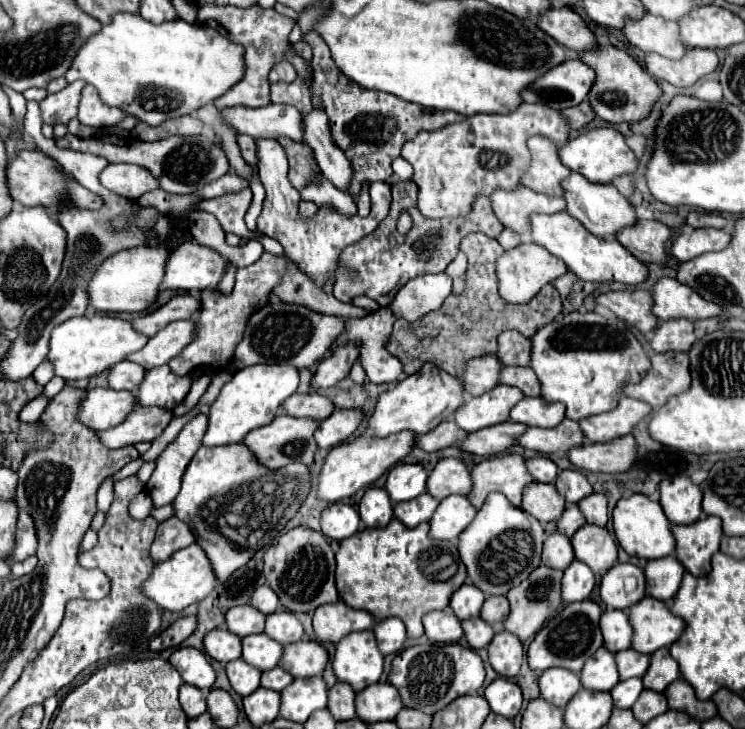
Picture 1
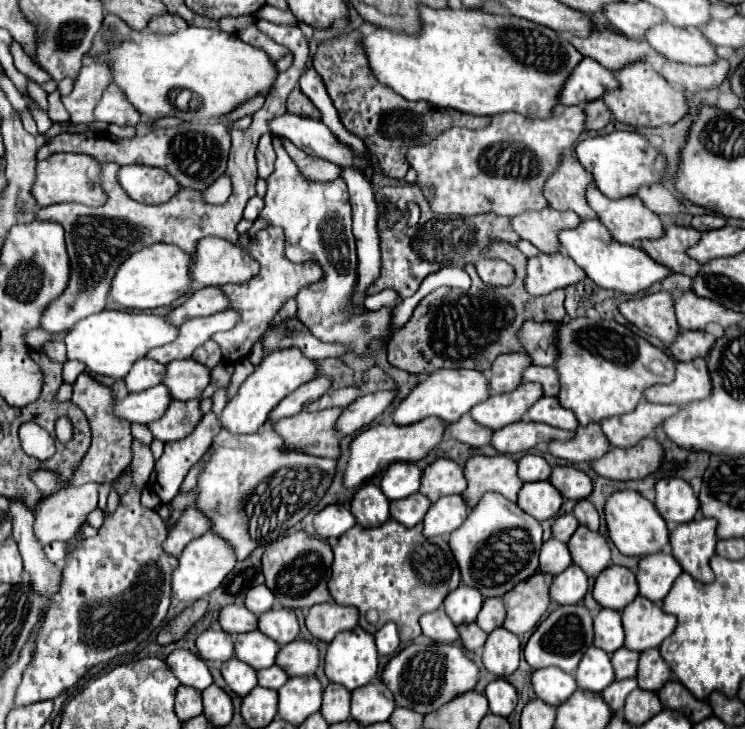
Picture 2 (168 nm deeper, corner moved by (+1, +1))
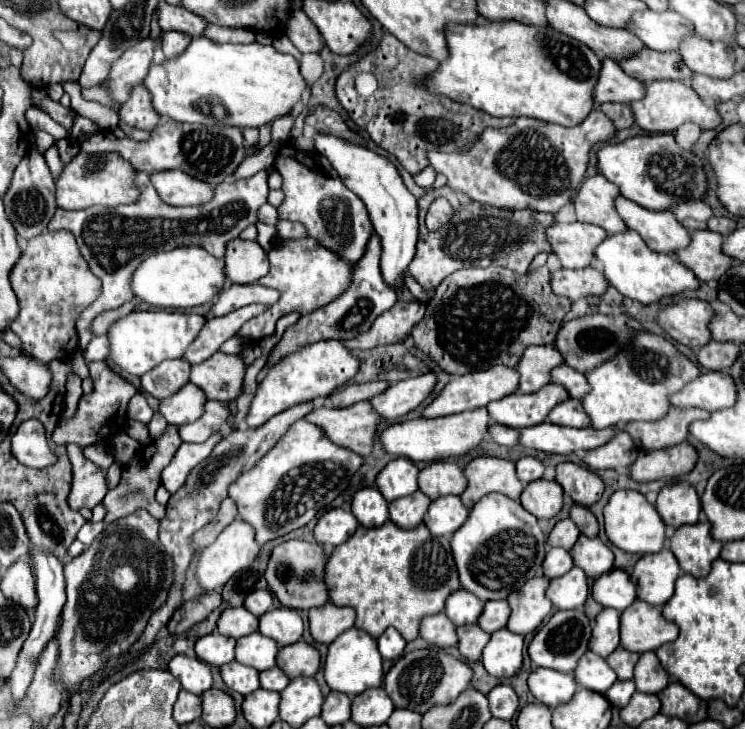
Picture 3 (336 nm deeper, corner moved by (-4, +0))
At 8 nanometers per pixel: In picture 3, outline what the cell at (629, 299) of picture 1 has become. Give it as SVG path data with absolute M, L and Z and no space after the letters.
M683 299L659 309L657 323L677 343L699 351L711 339L707 329L709 315L713 315L713 309L707 301Z

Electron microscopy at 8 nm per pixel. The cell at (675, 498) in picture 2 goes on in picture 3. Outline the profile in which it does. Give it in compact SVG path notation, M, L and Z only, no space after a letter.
M687 481L669 483L659 491L655 503L661 519L671 527L681 527L685 523L697 523L701 513L701 499L693 485Z

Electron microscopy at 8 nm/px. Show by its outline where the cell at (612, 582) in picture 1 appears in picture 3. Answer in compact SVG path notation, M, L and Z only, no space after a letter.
M613 569L595 579L593 597L603 607L625 611L625 607L629 607L635 601L637 589L623 569Z

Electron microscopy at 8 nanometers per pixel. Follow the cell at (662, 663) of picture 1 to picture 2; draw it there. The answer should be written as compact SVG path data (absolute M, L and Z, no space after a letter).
M656 648L652 650L644 650L640 654L640 662L638 662L638 688L650 690L650 692L658 692L668 680L670 680L672 672L666 666L666 662L660 658L660 652Z

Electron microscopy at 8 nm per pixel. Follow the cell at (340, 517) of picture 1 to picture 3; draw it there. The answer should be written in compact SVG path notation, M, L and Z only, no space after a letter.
M333 507L325 515L319 517L313 533L315 533L315 541L321 545L325 545L325 543L341 545L341 543L345 543L345 539L349 539L353 535L353 531L357 527L359 527L359 521L351 513L351 509Z

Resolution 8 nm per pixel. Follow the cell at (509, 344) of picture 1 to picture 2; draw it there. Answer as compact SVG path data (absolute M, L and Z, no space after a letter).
M526 322L520 330L524 350L536 366L552 366L556 362L558 322Z

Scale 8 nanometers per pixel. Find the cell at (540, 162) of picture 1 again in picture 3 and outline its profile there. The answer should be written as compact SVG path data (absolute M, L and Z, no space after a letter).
M601 173L587 177L579 189L579 195L575 195L573 201L577 221L595 223L607 233L627 231L625 223L621 223L621 217L613 207L615 197L619 197L617 187L609 183Z

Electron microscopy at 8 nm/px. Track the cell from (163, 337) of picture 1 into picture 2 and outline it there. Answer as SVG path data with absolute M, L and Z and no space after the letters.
M232 308L220 314L208 316L208 318L192 318L190 322L180 326L180 334L174 342L154 348L152 352L148 352L148 358L154 358L162 364L168 364L172 360L190 358L198 346L202 346L204 342L212 338L212 334L220 330L232 330L238 322L240 322L240 314Z

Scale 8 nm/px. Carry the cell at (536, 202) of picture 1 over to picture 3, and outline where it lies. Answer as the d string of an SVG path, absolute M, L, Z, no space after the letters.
M553 223L547 227L545 237L563 267L581 269L591 265L593 247L605 237L605 229L591 223Z

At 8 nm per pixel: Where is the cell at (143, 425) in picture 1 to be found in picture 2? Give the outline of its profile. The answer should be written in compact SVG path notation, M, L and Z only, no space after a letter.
M174 400L170 408L166 410L166 414L160 420L150 422L148 426L154 438L160 438L162 442L172 442L172 440L182 440L188 434L192 434L200 418L202 418L200 400L188 400L188 402Z

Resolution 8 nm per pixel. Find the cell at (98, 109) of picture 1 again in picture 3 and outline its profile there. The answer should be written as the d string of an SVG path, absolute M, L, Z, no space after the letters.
M137 85L131 89L129 99L119 109L119 119L135 129L153 129L159 123L159 115L153 111L153 105L149 103L149 93L145 93L145 87Z

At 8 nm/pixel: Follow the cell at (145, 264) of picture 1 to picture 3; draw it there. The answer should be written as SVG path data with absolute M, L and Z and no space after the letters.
M177 247L155 253L147 257L131 277L133 297L163 309L185 309L209 303L223 285L225 275L221 275L221 259L205 253L201 247Z

